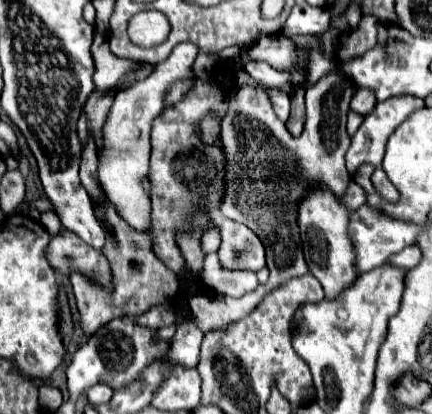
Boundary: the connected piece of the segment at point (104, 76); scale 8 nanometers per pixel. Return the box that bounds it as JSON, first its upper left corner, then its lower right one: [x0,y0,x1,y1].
[91,33,140,91]

